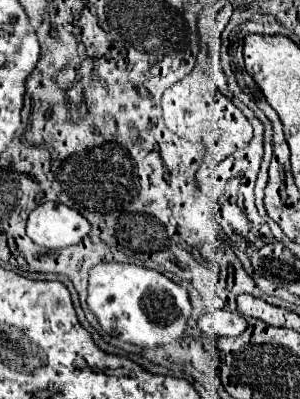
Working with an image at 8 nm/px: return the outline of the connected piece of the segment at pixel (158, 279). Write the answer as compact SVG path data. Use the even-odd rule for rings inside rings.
M135 264L95 266L89 272L87 306L107 334L139 348L159 348L183 338L191 318L191 302L185 288L155 270Z

